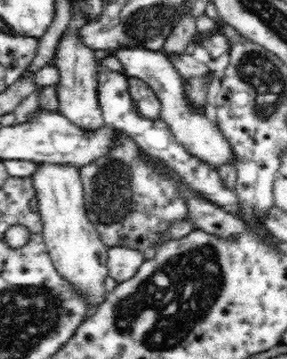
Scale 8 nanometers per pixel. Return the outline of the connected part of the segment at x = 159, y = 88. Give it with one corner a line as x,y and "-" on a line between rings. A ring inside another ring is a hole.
125,46
115,50
114,56
121,62
125,74
129,77
141,78
153,88
153,92
156,93
156,97
159,98
162,105
161,119
169,124
176,137
175,140
179,144
183,144
189,153
199,156
199,160
213,165
218,171
221,165
231,165
231,162
236,165
231,144
220,133
216,123
211,122
202,113
198,115
192,105
186,101
181,75
163,51
150,50
141,46
129,46
128,48

